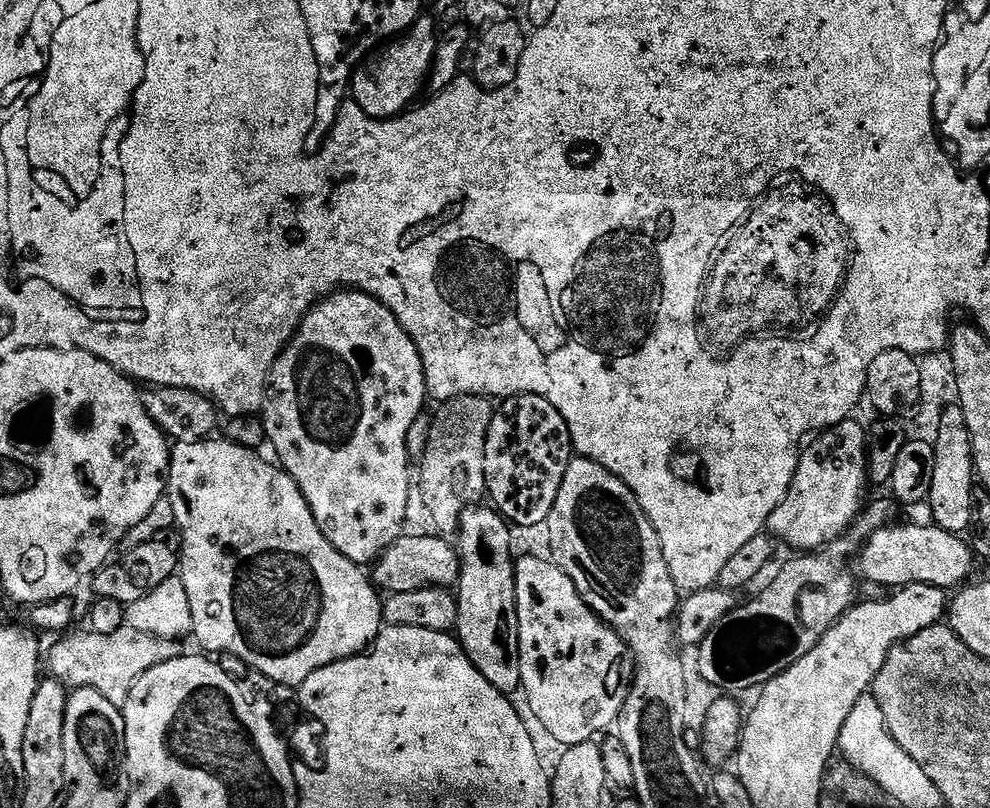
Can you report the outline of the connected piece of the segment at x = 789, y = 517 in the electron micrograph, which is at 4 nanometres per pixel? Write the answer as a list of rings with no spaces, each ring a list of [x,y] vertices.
[[[856,418],[825,428],[812,442],[799,453],[800,461],[786,498],[770,514],[766,525],[777,541],[785,540],[790,547],[800,548],[796,550],[819,550],[844,535],[865,507],[864,487],[870,484],[866,428]]]

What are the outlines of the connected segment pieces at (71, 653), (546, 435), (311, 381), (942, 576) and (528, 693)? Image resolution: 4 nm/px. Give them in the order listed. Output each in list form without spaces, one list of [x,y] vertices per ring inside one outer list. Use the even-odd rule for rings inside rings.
[[[123,625],[113,634],[98,635],[90,630],[72,634],[58,641],[46,656],[49,672],[61,684],[70,687],[96,688],[117,706],[123,705],[132,683],[156,664],[174,659],[178,654],[176,640],[151,636]]]
[[[531,394],[509,396],[501,404],[504,405],[495,409],[486,438],[487,495],[490,500],[492,496],[491,503],[509,525],[536,528],[540,524],[541,527],[554,510],[558,490],[562,490],[562,478],[566,478],[568,463],[574,459],[574,442],[562,414],[558,414],[546,398]]]
[[[337,290],[331,296],[309,308],[303,320],[293,331],[285,343],[283,352],[272,363],[272,371],[268,374],[268,383],[264,390],[264,406],[262,421],[264,436],[272,443],[276,451],[275,459],[296,480],[302,490],[322,534],[347,560],[361,566],[368,566],[385,552],[405,531],[404,519],[408,516],[408,495],[414,492],[414,476],[408,473],[408,435],[424,408],[424,400],[428,396],[428,384],[424,380],[424,367],[420,351],[410,338],[408,331],[400,325],[396,316],[380,300],[355,290]]]
[[[928,522],[896,524],[893,528],[877,527],[865,540],[858,557],[861,574],[870,583],[888,588],[884,590],[899,590],[907,584],[959,589],[969,579],[967,576],[972,572],[972,560],[974,562],[974,553],[967,539],[964,541],[957,533],[947,532]]]
[[[524,556],[515,561],[516,613],[518,614],[518,642],[520,643],[520,688],[524,692],[527,711],[542,722],[542,726],[565,746],[587,744],[599,732],[615,725],[632,688],[634,661],[626,642],[610,625],[597,616],[584,601],[582,594],[551,559]]]

